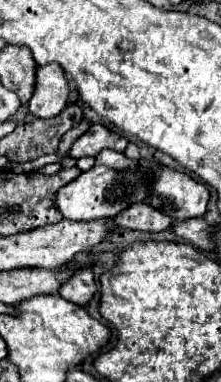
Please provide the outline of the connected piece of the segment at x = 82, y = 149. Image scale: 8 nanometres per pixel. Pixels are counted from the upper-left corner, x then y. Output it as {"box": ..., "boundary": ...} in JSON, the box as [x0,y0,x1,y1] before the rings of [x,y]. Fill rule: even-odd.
{"box":[66,125,128,159],"boundary":[[[92,125],[80,139],[76,139],[76,143],[72,145],[72,149],[68,151],[66,157],[70,159],[80,159],[86,155],[98,155],[102,149],[114,149],[124,153],[128,145],[128,139],[106,129],[104,125]]]}

